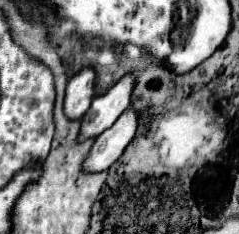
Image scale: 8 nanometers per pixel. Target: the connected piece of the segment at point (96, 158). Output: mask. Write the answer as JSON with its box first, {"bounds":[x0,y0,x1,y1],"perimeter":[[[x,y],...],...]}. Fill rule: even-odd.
{"bounds":[83,106,139,170],"perimeter":[[[129,106],[119,118],[117,122],[107,128],[93,144],[91,154],[87,158],[87,162],[83,164],[85,170],[107,170],[111,168],[123,154],[123,148],[129,146],[131,138],[135,138],[139,126],[139,114],[135,114],[135,108]]]}

